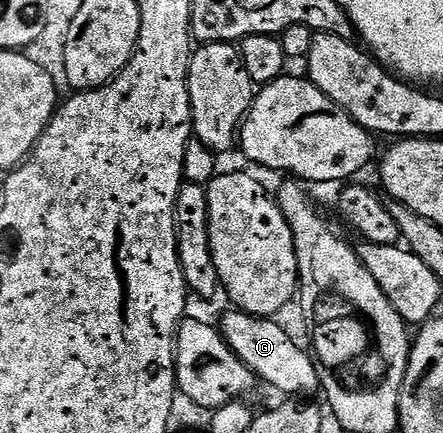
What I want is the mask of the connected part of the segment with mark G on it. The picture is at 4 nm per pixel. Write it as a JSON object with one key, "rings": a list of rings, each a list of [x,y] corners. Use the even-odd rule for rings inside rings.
{"rings":[[[230,310],[223,316],[221,333],[224,342],[233,350],[250,372],[255,373],[260,381],[272,384],[279,392],[291,398],[303,398],[306,392],[320,391],[318,367],[310,355],[293,346],[285,331],[281,330],[273,318],[266,316],[251,316],[240,310]]]}

